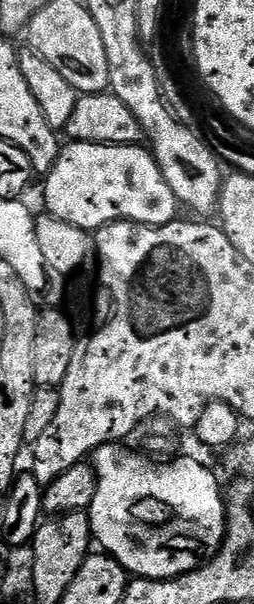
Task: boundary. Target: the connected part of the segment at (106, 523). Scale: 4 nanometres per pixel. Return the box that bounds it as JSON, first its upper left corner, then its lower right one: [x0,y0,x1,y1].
[88,442,226,579]

